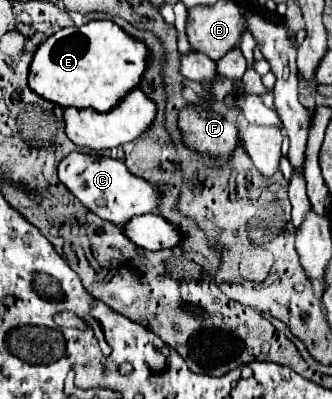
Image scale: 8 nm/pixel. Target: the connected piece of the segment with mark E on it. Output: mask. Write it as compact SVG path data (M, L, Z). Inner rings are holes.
M109 19L101 21L89 21L83 27L65 27L59 29L55 35L47 37L29 67L29 87L37 91L37 95L59 103L61 107L81 107L81 109L95 109L95 111L109 111L121 99L137 89L143 81L143 75L149 67L149 49L143 41L135 39L133 35L127 35L117 23Z

